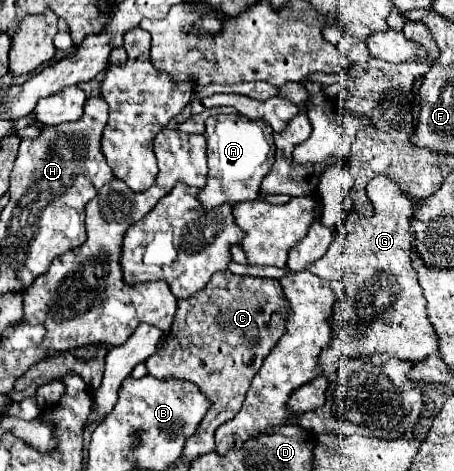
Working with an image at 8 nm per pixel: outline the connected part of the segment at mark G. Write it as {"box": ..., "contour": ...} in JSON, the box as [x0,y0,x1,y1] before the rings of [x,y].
{"box":[306,177,438,379],"contour":[[[374,177],[366,185],[366,193],[368,199],[374,203],[374,217],[366,219],[364,215],[350,211],[344,221],[344,235],[338,233],[330,243],[328,251],[324,253],[324,257],[306,267],[306,271],[322,279],[344,279],[344,295],[334,303],[334,311],[330,317],[334,341],[318,357],[318,367],[322,369],[322,375],[326,379],[332,379],[338,367],[342,363],[348,363],[350,359],[390,353],[400,359],[420,361],[428,355],[438,353],[438,335],[434,333],[434,327],[426,317],[426,299],[416,281],[416,271],[412,269],[410,263],[414,239],[410,231],[410,217],[414,215],[414,203],[408,197],[404,197],[402,189],[398,189],[398,185],[394,185],[388,177]]]}

